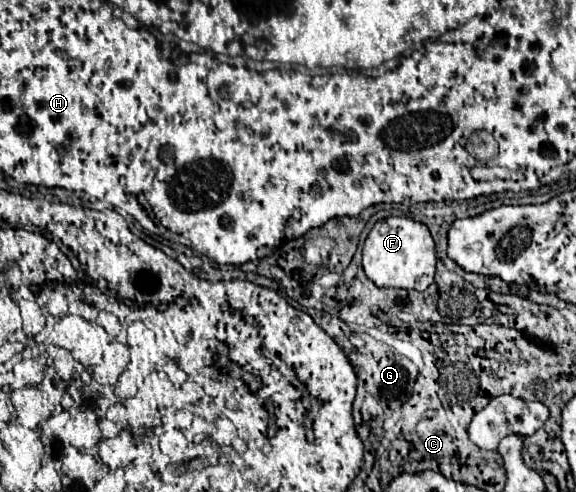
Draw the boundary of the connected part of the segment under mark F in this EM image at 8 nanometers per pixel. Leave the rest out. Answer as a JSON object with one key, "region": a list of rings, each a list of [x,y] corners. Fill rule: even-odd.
{"region":[[[407,216],[379,220],[363,244],[363,270],[379,288],[425,290],[435,276],[435,244],[427,226]]]}

